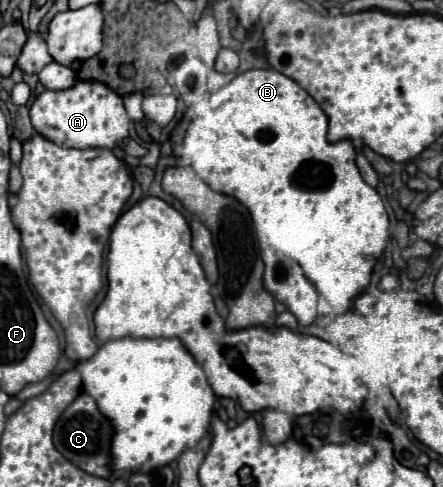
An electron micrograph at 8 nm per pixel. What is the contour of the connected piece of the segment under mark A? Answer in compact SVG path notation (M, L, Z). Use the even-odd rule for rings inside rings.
M78 81L74 87L64 91L44 91L32 103L30 119L40 135L62 147L126 147L130 135L130 119L126 115L122 97L100 81Z

